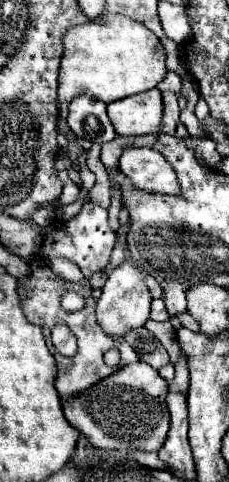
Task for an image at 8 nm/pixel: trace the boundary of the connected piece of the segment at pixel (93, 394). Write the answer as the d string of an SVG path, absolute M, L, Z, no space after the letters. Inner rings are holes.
M136 361L120 367L100 383L80 391L78 395L62 401L66 421L78 429L90 445L100 449L138 449L158 451L166 439L170 425L170 413L166 413L166 389L168 383L150 365ZM142 423L142 435L140 435Z

